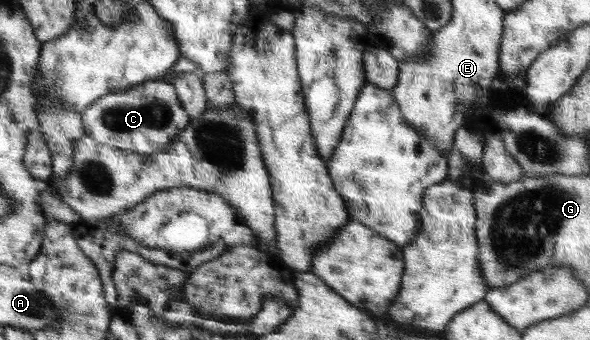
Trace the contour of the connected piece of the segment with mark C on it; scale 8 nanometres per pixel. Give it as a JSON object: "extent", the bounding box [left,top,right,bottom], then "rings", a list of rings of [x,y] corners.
{"extent":[82,79,191,154],"rings":[[[164,79],[146,81],[139,83],[138,86],[122,89],[112,94],[105,94],[98,101],[94,101],[91,106],[88,106],[87,110],[82,112],[82,116],[86,134],[90,138],[96,139],[96,142],[102,142],[122,150],[134,150],[143,154],[164,152],[169,142],[175,140],[180,131],[188,126],[188,121],[191,118],[182,109],[174,85]]]}

